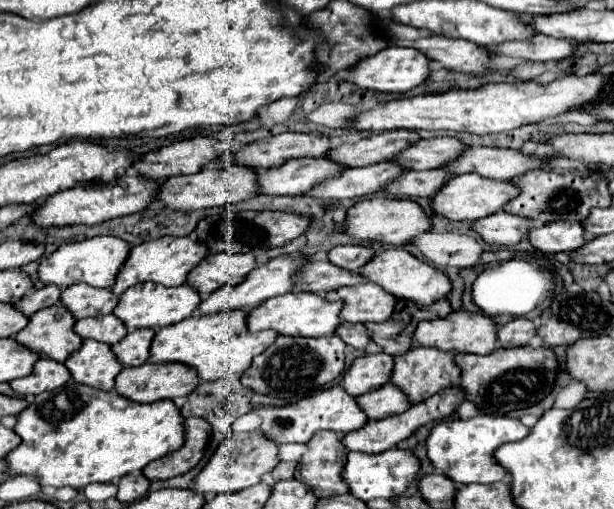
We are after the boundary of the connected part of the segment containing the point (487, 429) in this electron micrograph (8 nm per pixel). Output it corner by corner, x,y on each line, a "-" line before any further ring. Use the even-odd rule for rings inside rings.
479,414
471,420
443,420
435,424
431,434
427,436
427,458
455,484
493,484
507,480
507,472
497,466
493,452
505,442
523,440
527,434
529,428
509,416

